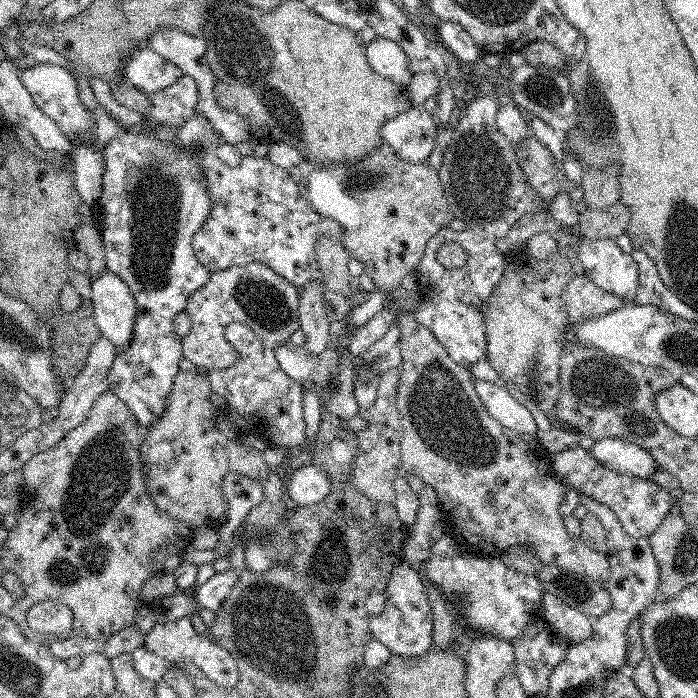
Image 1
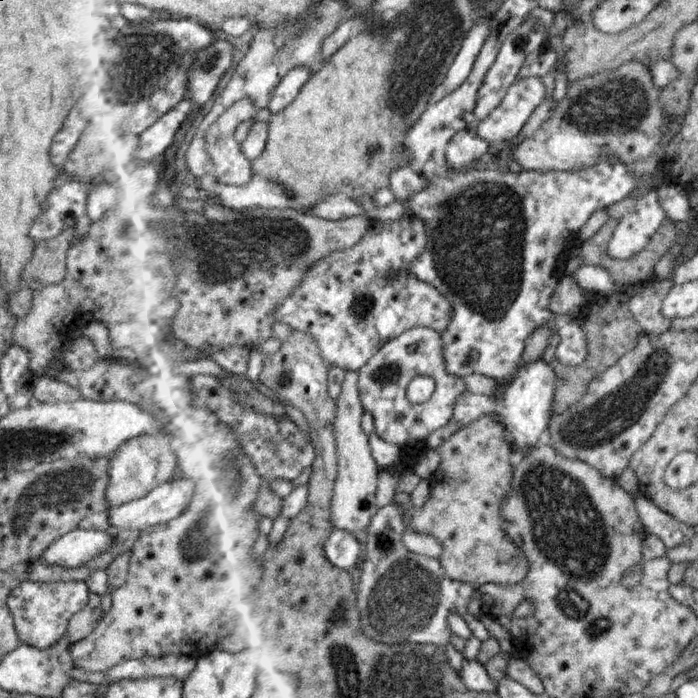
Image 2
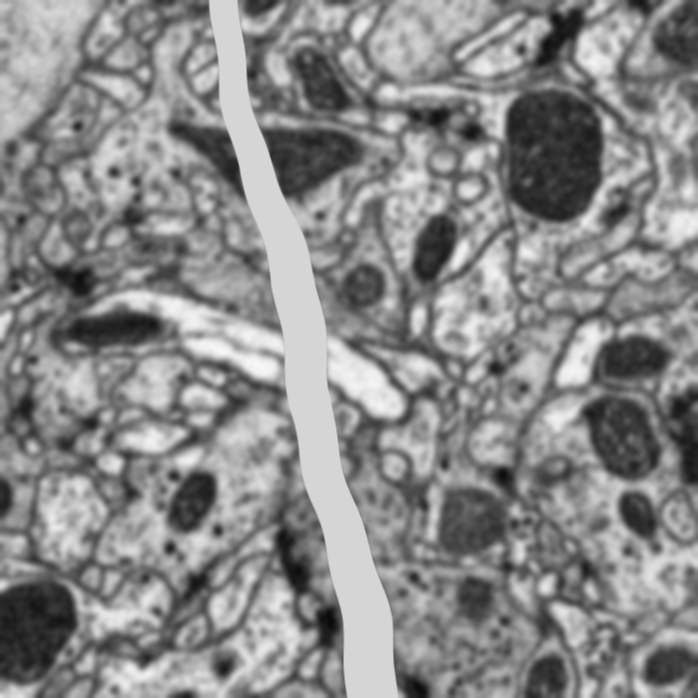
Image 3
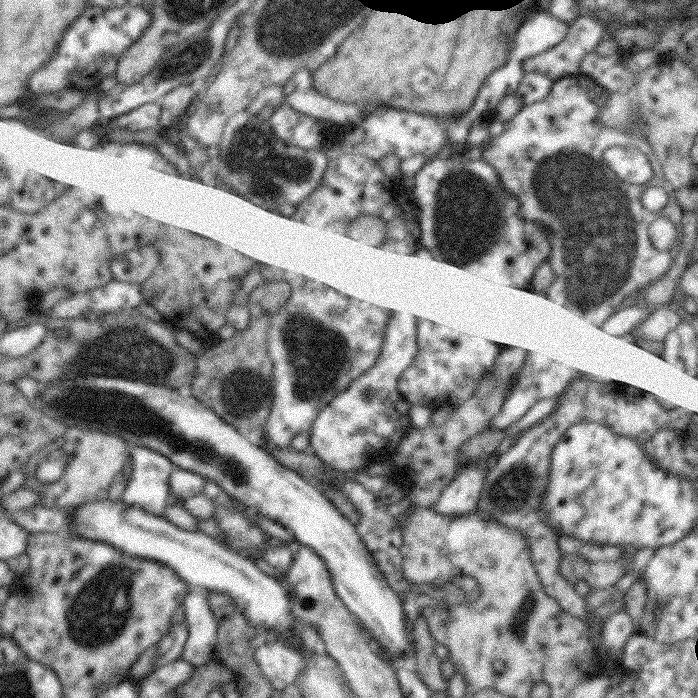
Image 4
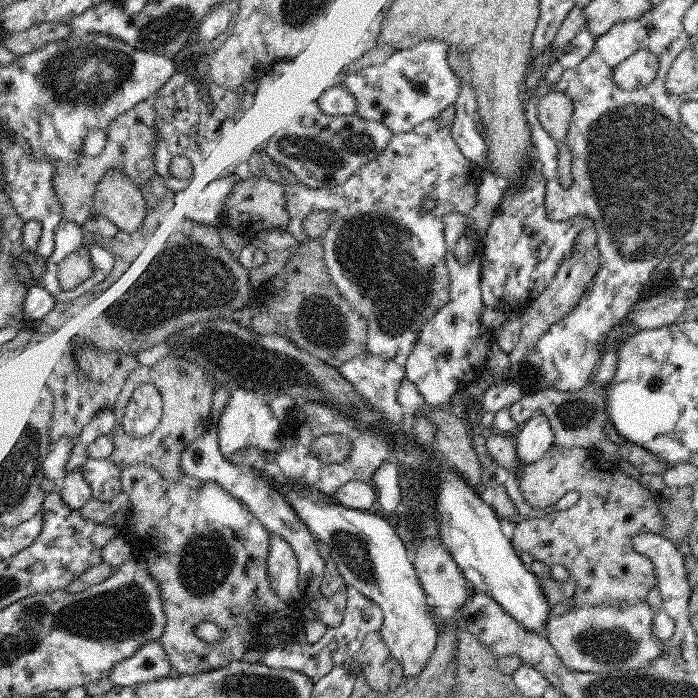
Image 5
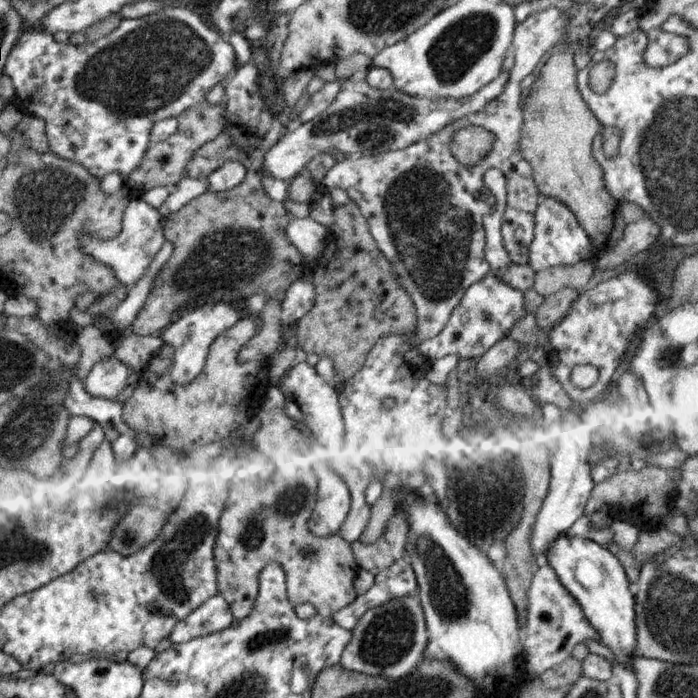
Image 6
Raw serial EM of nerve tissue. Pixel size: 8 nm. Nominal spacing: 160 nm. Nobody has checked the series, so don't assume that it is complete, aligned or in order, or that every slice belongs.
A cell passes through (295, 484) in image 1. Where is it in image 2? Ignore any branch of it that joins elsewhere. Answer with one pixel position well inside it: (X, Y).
(344, 551)

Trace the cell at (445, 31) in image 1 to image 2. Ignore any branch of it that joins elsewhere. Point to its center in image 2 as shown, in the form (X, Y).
(155, 140)

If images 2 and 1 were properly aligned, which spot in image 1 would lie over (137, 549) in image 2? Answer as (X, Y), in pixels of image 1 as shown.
(532, 452)

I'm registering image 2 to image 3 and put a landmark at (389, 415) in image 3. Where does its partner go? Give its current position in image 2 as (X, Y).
(324, 500)

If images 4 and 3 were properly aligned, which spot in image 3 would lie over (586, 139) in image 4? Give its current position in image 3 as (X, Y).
(654, 55)

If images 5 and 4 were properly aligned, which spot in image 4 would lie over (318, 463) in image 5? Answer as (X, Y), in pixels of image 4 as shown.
(228, 528)

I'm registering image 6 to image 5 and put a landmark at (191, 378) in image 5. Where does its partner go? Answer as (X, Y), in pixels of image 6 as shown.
(246, 347)

